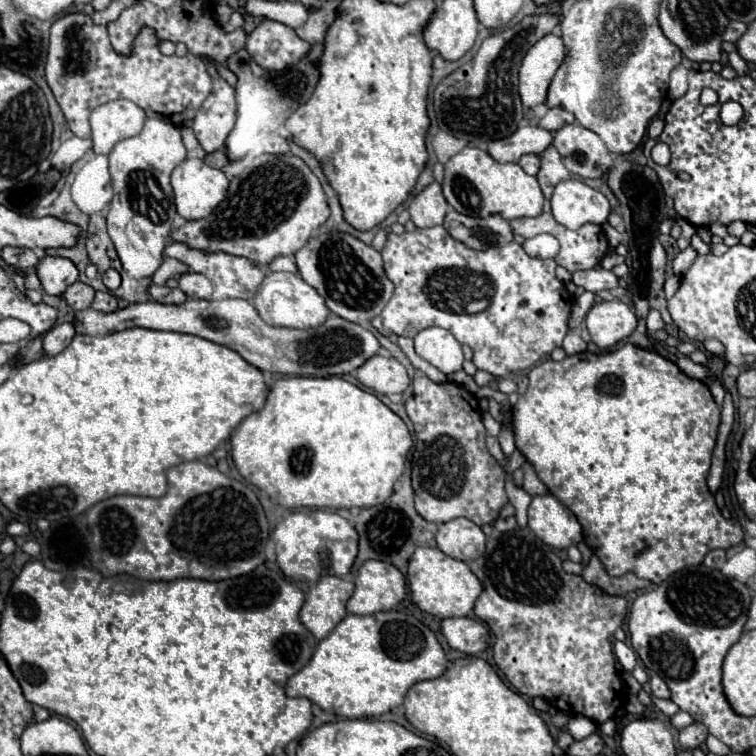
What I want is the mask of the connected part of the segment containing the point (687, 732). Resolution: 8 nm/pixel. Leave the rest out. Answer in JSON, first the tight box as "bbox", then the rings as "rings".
{"bbox":[679,723,707,749],"rings":[[[691,723],[689,727],[681,729],[679,733],[679,745],[683,749],[695,749],[695,747],[703,747],[705,739],[707,739],[707,727],[703,723]]]}

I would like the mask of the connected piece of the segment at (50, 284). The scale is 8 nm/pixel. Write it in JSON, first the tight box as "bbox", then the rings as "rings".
{"bbox":[37,257,79,295],"rings":[[[43,257],[37,265],[37,275],[45,293],[49,295],[63,295],[69,285],[79,279],[77,267],[65,257]]]}

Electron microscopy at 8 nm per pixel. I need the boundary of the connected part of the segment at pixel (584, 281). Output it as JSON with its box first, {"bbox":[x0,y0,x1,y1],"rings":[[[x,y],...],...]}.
{"bbox":[572,269,619,293],"rings":[[[589,269],[589,271],[575,271],[572,274],[572,282],[575,285],[585,287],[591,293],[599,293],[603,289],[615,289],[619,285],[619,279],[613,271],[605,269]]]}

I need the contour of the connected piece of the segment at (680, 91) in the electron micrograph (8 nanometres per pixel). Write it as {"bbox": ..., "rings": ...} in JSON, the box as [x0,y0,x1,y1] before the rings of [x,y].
{"bbox":[669,67,687,99],"rings":[[[677,67],[671,71],[671,83],[669,83],[669,97],[679,99],[687,91],[687,69]]]}

